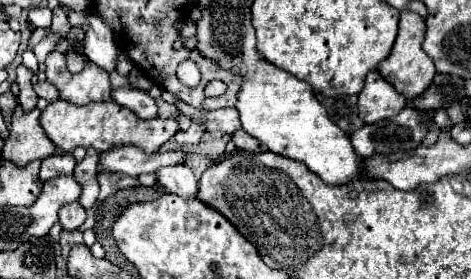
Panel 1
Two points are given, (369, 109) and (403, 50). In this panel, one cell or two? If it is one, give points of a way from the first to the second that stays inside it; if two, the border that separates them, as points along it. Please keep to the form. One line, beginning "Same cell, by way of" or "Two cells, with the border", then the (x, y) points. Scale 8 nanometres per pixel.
Two cells, with the border (377, 70), (378, 73), (388, 83), (390, 83), (390, 85), (394, 87), (394, 89), (400, 95), (403, 95), (403, 98), (406, 98), (407, 100)

